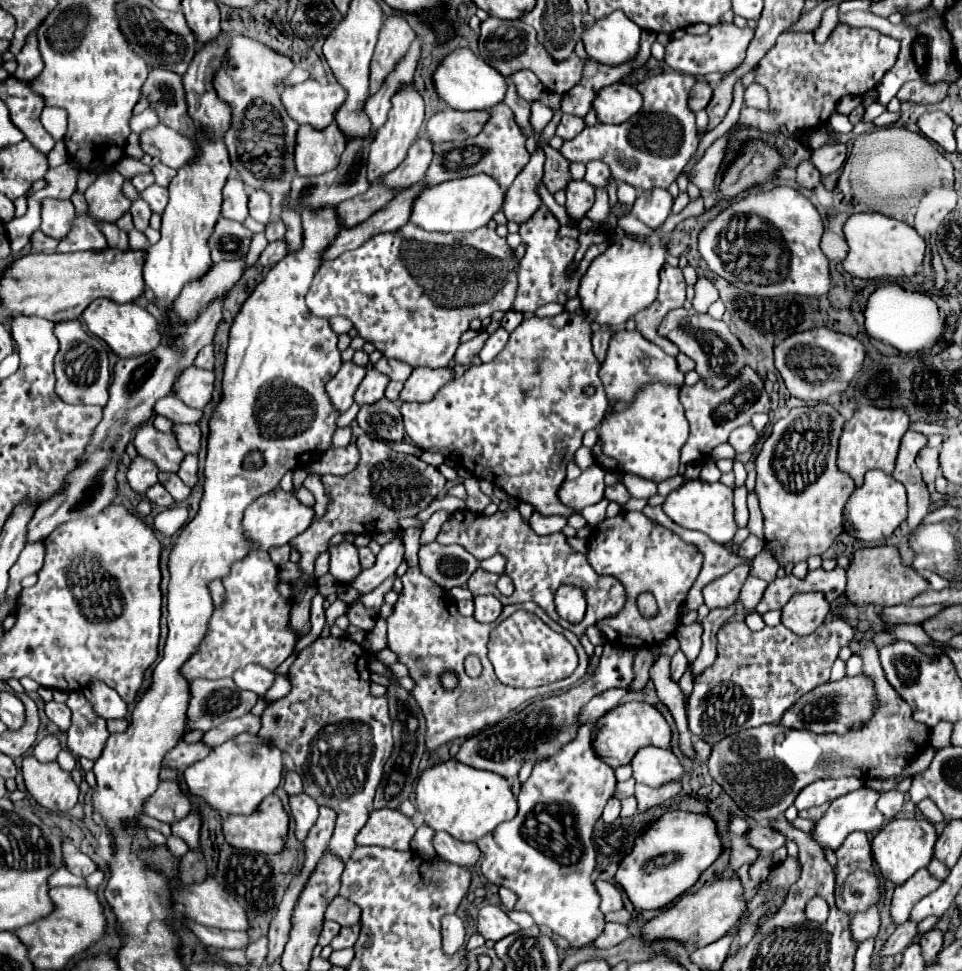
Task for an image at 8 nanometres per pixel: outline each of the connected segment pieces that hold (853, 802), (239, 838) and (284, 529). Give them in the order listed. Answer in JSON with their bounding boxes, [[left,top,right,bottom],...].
[[814,786,884,850],[222,794,288,854],[244,490,314,550]]

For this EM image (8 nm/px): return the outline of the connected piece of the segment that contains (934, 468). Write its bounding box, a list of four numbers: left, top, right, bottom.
[916,446,940,484]

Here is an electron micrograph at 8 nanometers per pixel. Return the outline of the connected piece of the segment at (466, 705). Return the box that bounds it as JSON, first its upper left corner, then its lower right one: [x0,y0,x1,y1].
[386,568,588,750]

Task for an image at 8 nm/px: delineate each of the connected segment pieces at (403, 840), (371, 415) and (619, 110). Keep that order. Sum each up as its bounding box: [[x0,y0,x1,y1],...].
[[358,810,416,850],[356,398,404,442],[592,82,642,124]]

